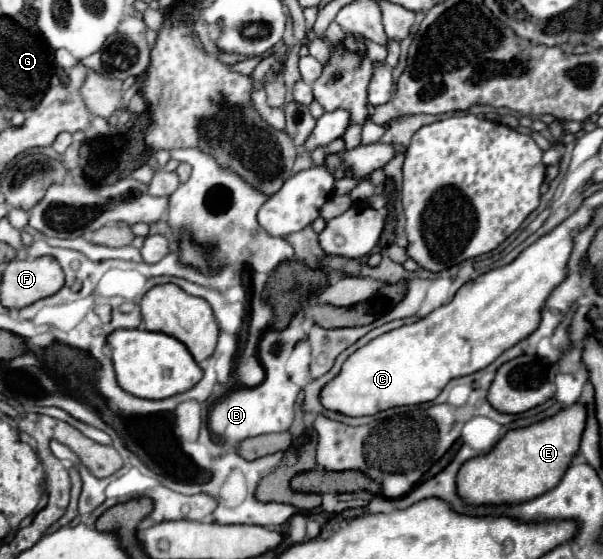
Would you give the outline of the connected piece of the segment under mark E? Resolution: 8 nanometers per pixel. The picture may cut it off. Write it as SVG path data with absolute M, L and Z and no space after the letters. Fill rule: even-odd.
M574 403L572 407L562 409L550 419L524 429L508 431L490 453L474 457L460 467L456 477L458 497L476 507L514 505L524 503L526 499L536 499L538 495L550 491L558 485L572 457L576 455L584 423L586 409L580 403Z

